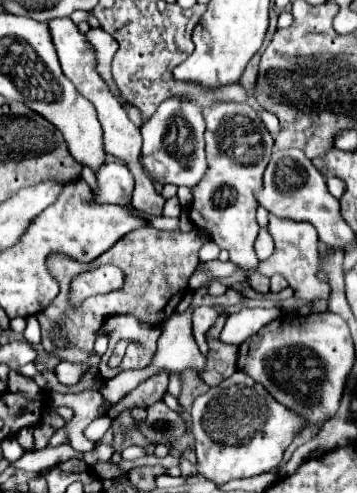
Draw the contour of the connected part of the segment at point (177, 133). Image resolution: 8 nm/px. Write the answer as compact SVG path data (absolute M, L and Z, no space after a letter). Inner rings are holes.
M177 98L165 100L157 112L141 126L143 134L143 152L141 164L145 166L151 180L159 184L177 184L177 186L195 186L207 172L207 160L203 150L203 132L205 122L201 110L191 102L181 102Z

